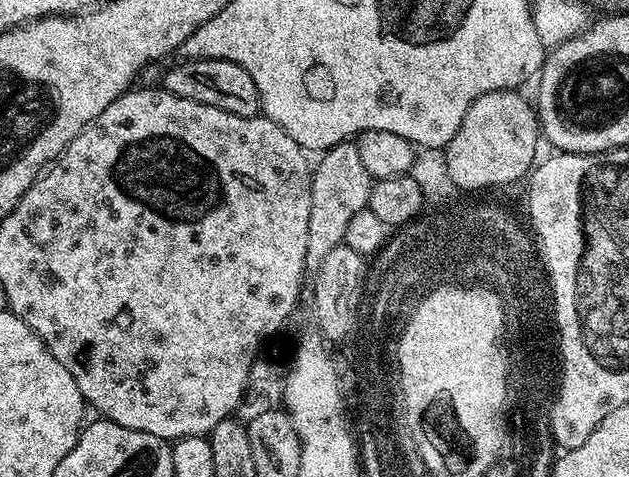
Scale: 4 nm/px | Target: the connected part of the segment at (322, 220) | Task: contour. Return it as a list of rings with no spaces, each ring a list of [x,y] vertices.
[[[344,142],[328,148],[318,157],[318,160],[319,165],[316,163],[311,173],[309,235],[306,242],[306,269],[311,272],[318,271],[330,250],[342,243],[345,229],[349,226],[353,214],[367,207],[373,183],[369,170],[365,170],[364,164],[361,163],[361,154],[357,154],[357,146],[354,142]]]

